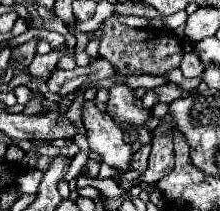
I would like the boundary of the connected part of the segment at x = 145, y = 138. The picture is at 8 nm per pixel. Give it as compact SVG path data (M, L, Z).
M115 83L109 87L107 113L117 121L129 121L129 129L139 131L139 139L143 145L149 143L149 131L145 129L145 121L151 117L149 109L145 109L139 97L135 97L133 89L127 83Z

